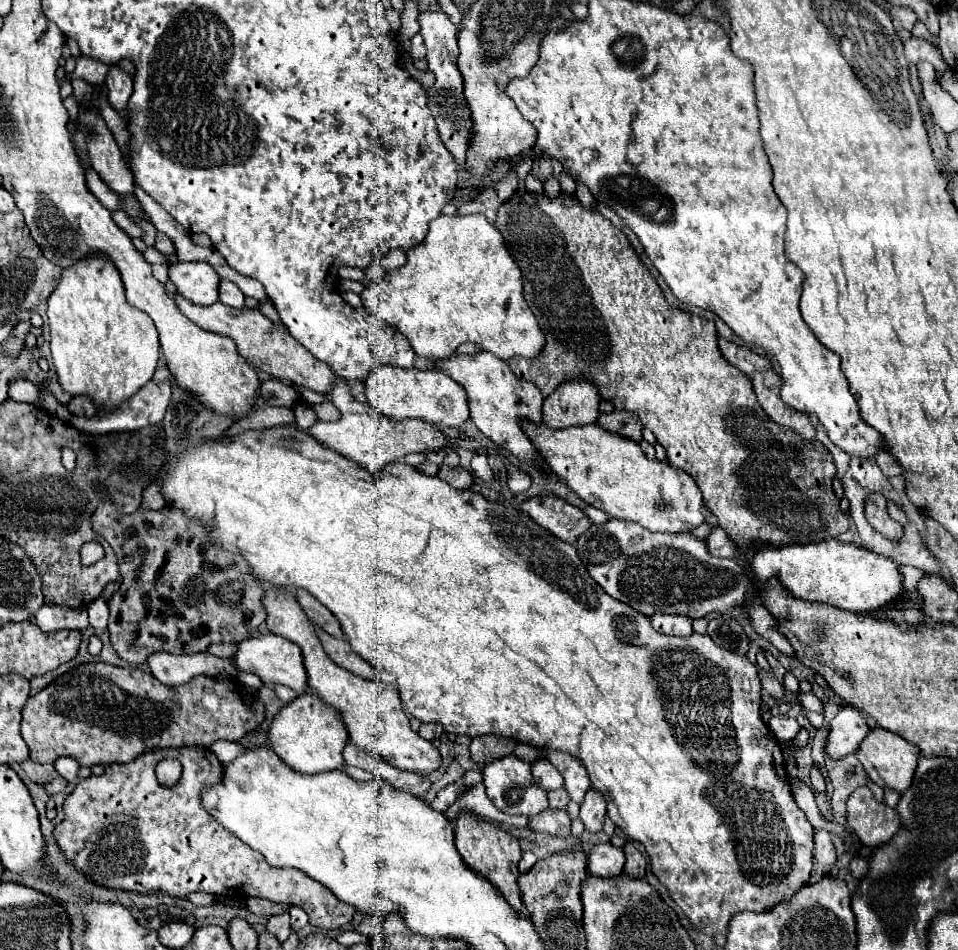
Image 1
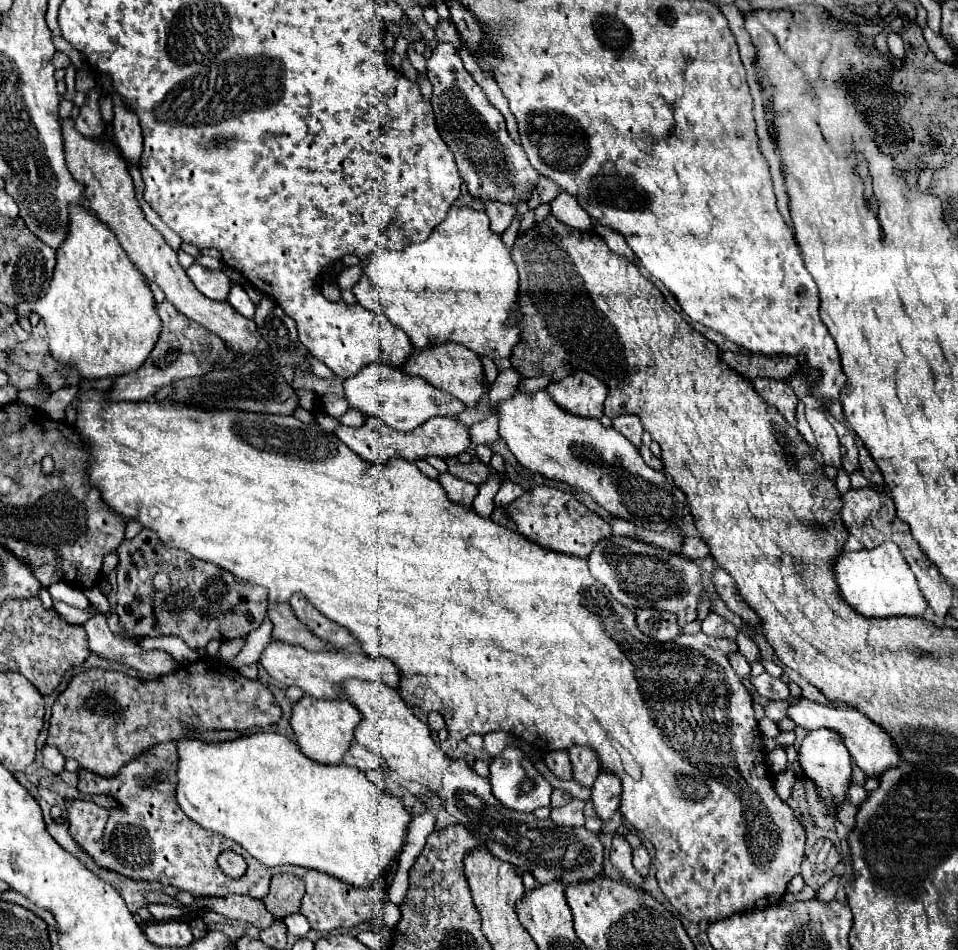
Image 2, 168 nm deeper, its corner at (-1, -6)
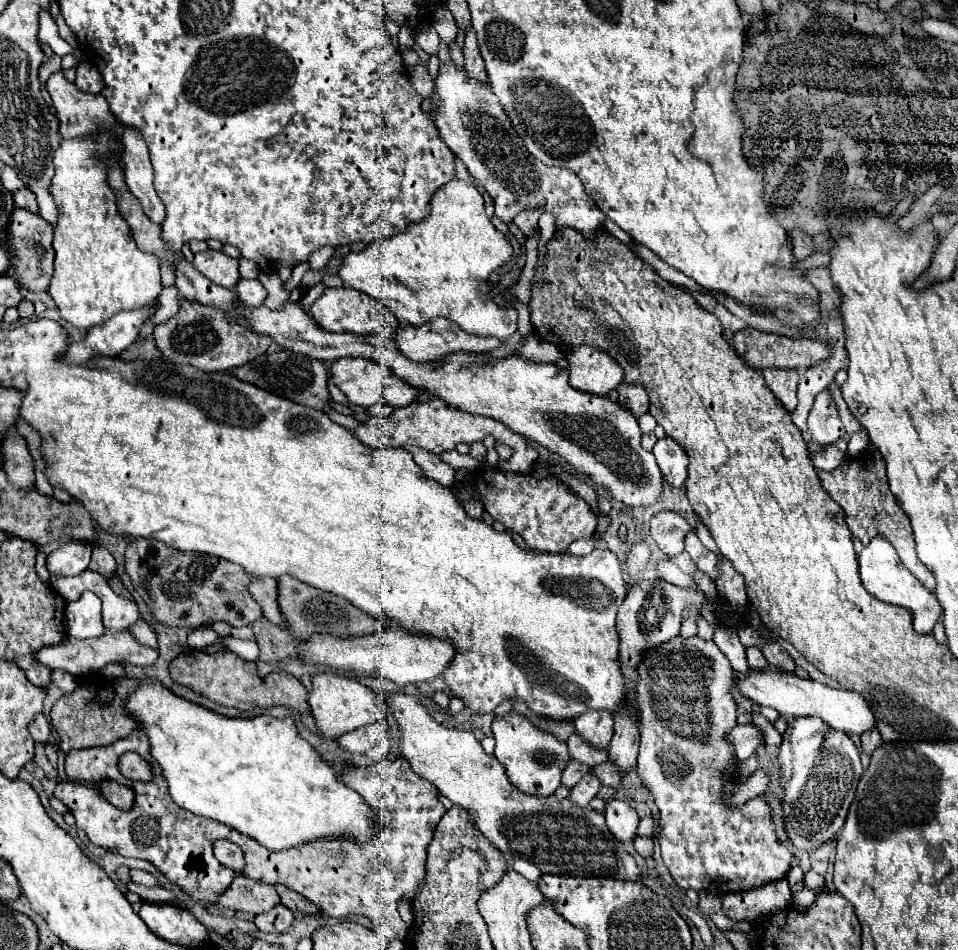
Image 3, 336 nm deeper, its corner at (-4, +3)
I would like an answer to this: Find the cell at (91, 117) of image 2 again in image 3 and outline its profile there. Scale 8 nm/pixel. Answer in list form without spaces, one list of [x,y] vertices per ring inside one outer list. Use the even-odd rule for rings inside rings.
[[[79,63],[77,65],[77,79],[75,85],[79,87],[79,91],[83,93],[101,93],[103,89],[103,79],[101,73],[95,69],[93,63]]]

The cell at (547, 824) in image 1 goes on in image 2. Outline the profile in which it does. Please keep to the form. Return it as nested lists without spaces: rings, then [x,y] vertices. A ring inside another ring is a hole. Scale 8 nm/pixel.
[[[572,798],[568,804],[554,808],[550,818],[552,818],[552,822],[556,822],[560,826],[584,826],[582,810],[584,810],[584,800]]]

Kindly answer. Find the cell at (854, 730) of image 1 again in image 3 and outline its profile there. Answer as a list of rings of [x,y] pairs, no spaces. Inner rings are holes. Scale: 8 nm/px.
[[[795,717],[789,719],[789,729],[783,735],[779,763],[785,787],[787,835],[795,847],[811,853],[839,835],[845,825],[849,805],[863,775],[859,751],[845,733],[831,729],[819,717]]]

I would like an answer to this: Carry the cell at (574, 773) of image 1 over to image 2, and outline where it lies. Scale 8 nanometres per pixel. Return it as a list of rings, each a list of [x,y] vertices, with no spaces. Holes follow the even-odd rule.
[[[572,746],[568,748],[572,766],[574,766],[574,780],[582,786],[592,786],[596,776],[600,774],[600,760],[598,754],[588,746]]]

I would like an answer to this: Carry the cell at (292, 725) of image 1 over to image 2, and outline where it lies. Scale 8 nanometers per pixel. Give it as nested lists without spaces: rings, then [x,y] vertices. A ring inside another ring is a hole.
[[[304,696],[300,702],[294,704],[290,726],[296,734],[296,742],[300,750],[320,764],[340,764],[344,752],[350,748],[354,740],[354,728],[360,724],[362,714],[352,702],[346,698],[336,700],[318,700],[312,696]]]

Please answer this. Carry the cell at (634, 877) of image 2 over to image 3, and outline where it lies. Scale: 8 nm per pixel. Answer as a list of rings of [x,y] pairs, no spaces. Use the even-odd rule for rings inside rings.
[[[611,799],[605,807],[605,819],[607,819],[607,827],[613,833],[613,837],[621,843],[629,843],[635,839],[637,835],[637,825],[639,825],[639,817],[635,813],[635,809],[621,799]]]

